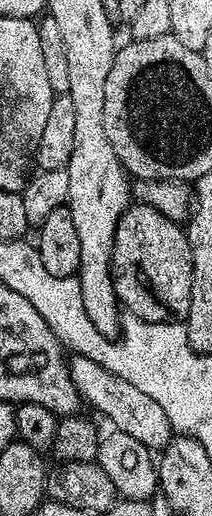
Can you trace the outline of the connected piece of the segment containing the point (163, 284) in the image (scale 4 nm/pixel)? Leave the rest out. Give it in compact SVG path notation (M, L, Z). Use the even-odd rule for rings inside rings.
M134 202L122 213L114 235L110 273L114 275L114 289L118 295L119 305L129 315L138 316L148 322L168 324L181 321L189 314L192 290L190 275L194 273L192 250L186 237L185 227L177 220L164 218L160 210L141 202Z

